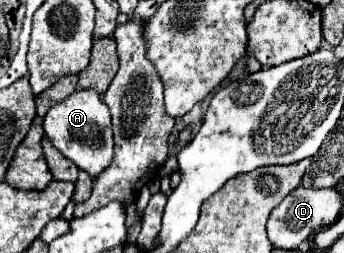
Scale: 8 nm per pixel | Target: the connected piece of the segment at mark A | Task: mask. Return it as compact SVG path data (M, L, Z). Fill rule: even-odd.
M74 91L64 101L56 103L44 117L44 133L48 141L70 161L74 161L88 175L98 177L102 169L112 161L112 127L110 127L110 111L96 91Z

